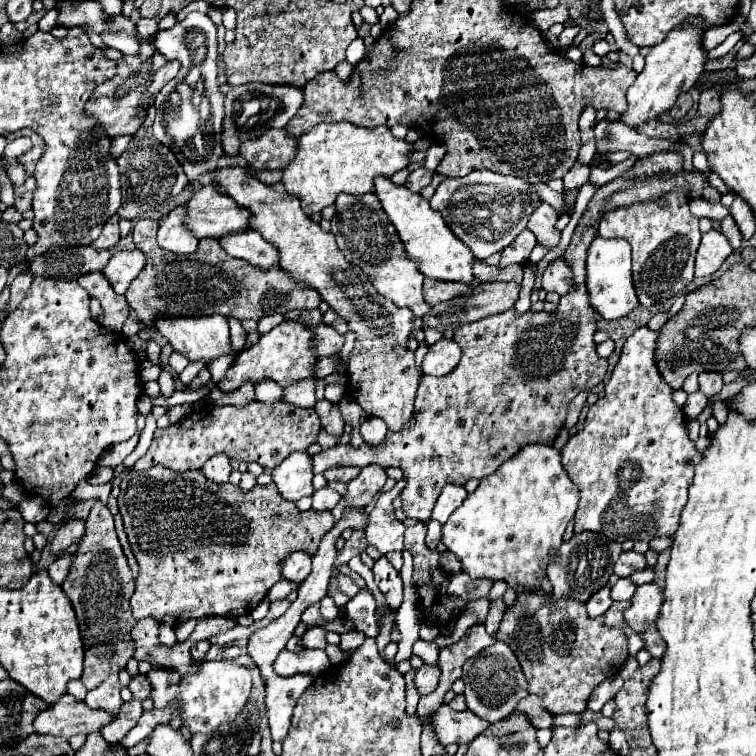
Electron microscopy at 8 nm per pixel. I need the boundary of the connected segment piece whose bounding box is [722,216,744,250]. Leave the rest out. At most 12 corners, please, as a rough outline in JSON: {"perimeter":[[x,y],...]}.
{"perimeter":[[732,216],[722,220],[722,234],[734,250],[742,246],[744,238]]}

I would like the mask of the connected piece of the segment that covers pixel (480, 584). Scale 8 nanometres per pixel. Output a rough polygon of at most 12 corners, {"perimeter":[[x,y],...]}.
{"perimeter":[[466,572],[450,578],[448,594],[467,602],[482,598],[494,582]]}

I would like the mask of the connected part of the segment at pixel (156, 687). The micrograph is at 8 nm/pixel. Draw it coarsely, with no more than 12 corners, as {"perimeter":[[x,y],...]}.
{"perimeter":[[152,668],[154,708],[176,698],[180,674],[170,668]]}

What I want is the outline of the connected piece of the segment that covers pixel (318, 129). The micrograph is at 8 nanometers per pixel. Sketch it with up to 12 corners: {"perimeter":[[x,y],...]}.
{"perimeter":[[316,124],[282,184],[308,216],[408,166],[427,138]]}

